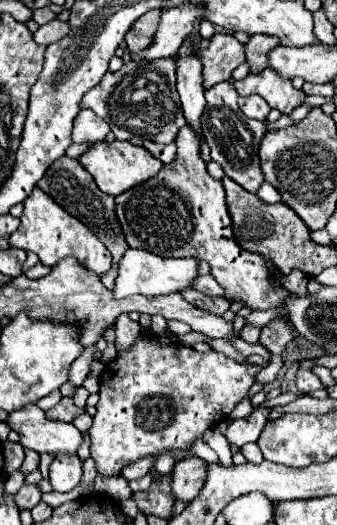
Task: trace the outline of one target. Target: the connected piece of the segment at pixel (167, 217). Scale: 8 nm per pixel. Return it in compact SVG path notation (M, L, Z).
M186 124L176 136L176 146L178 146L176 158L172 160L172 164L164 164L158 176L116 196L116 214L128 246L148 250L162 258L186 258L186 256L202 258L210 264L212 276L220 282L220 286L224 286L226 298L232 298L234 302L244 300L244 306L250 306L252 310L276 308L276 304L282 304L282 300L290 296L290 292L286 288L272 286L272 276L266 270L264 258L260 254L244 252L240 244L236 244L232 232L232 218L226 206L224 186L220 180L212 178L206 172L206 162L200 158L200 136L196 136L196 132L192 132L192 128L188 128Z

